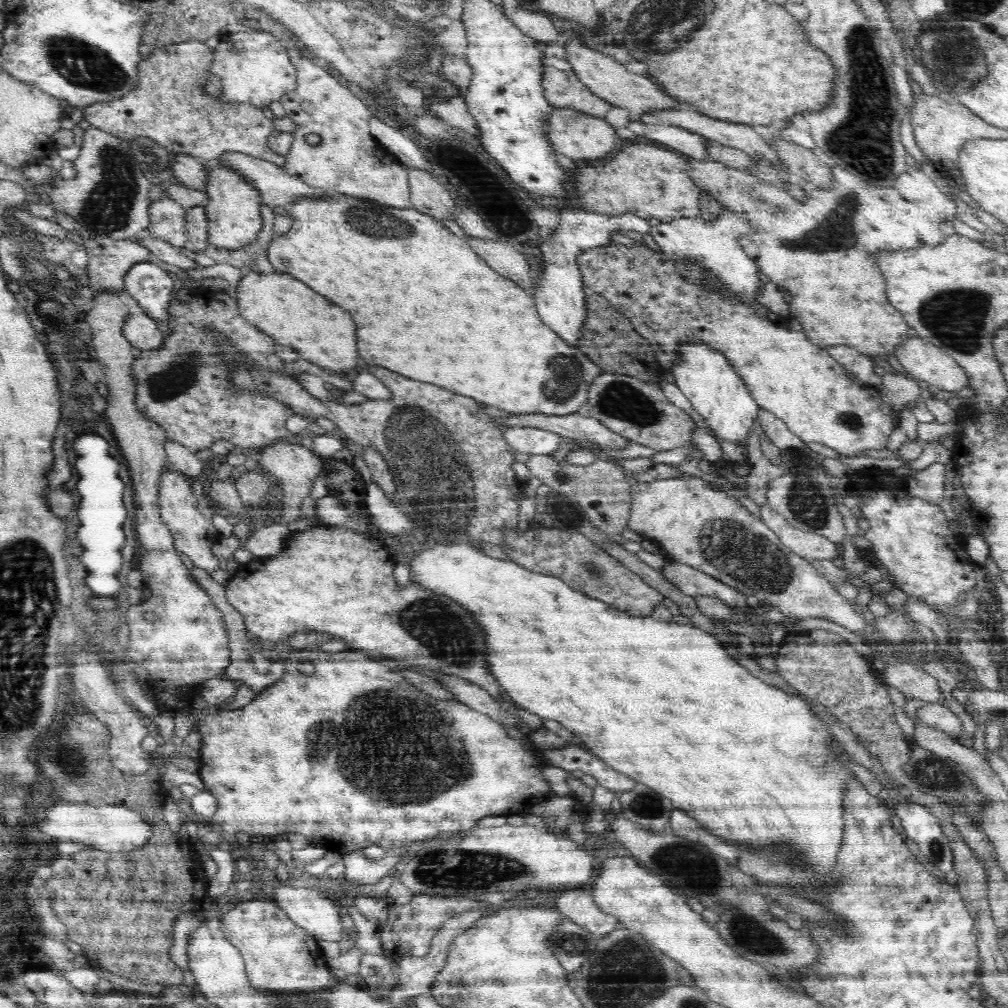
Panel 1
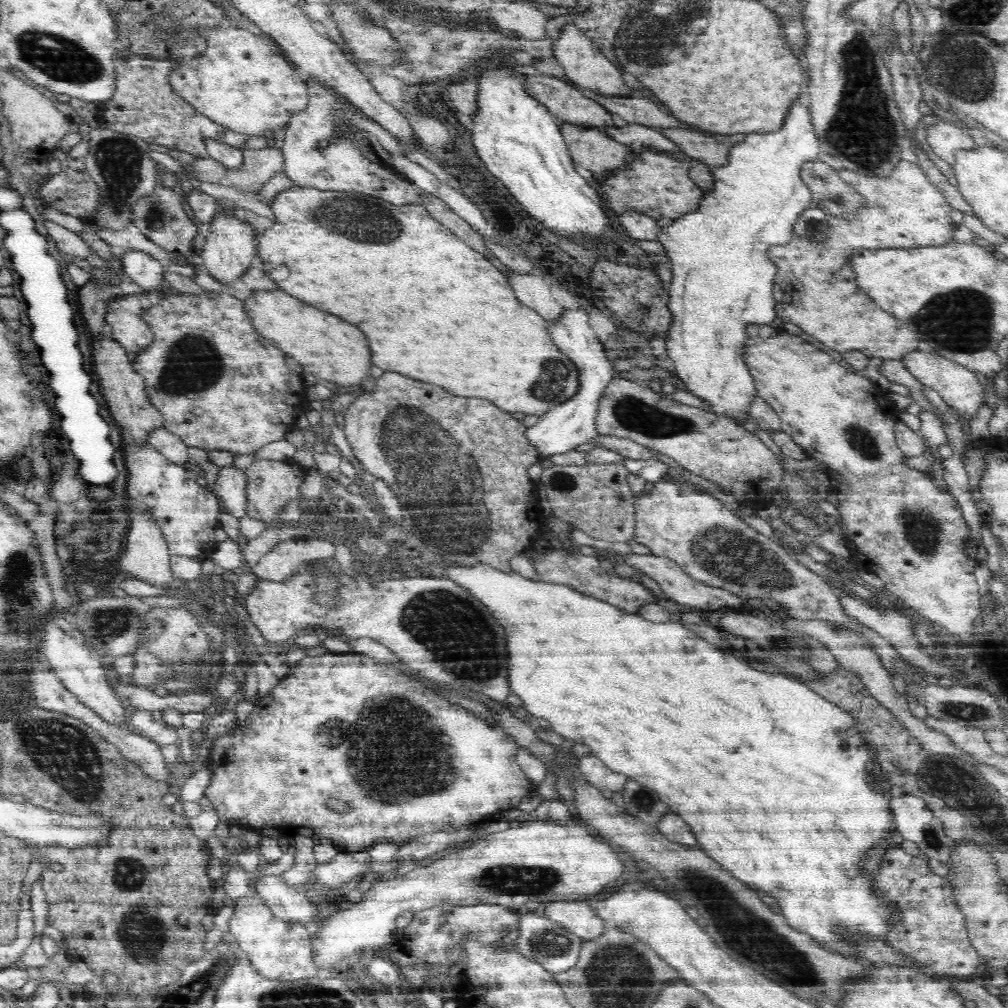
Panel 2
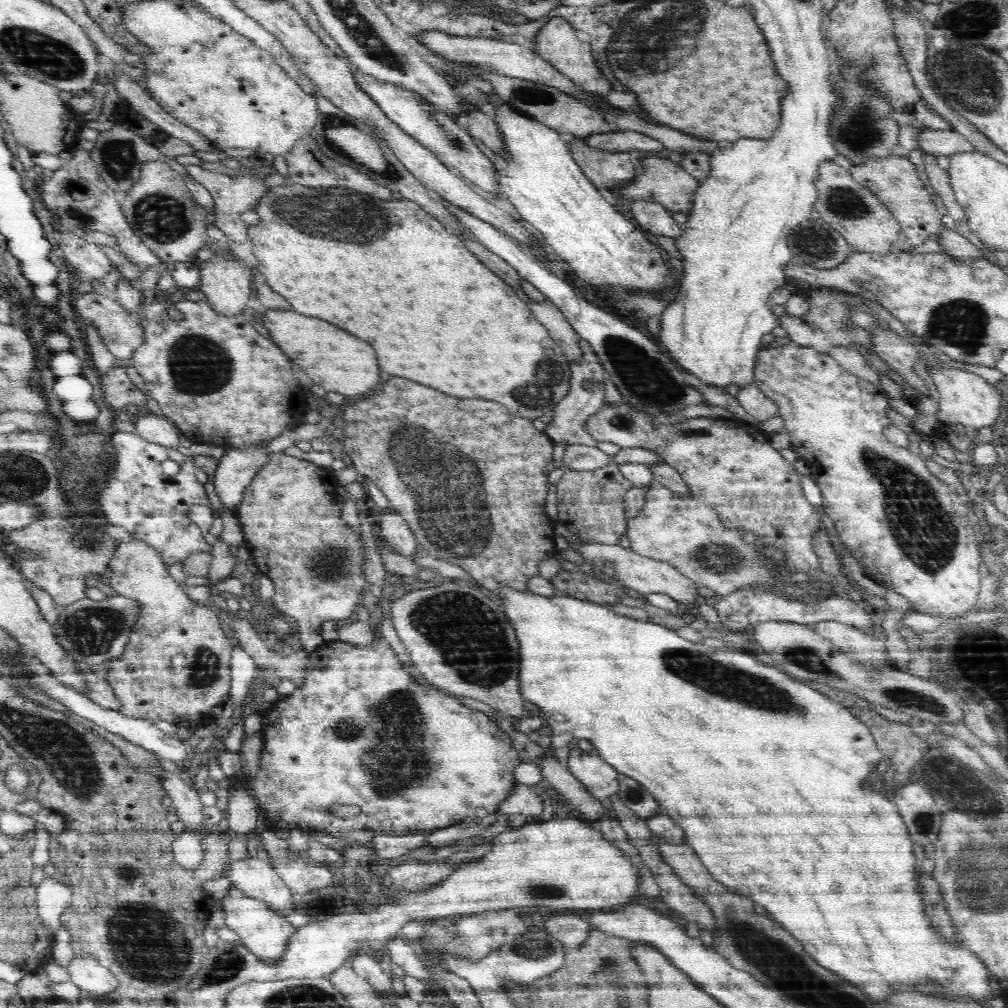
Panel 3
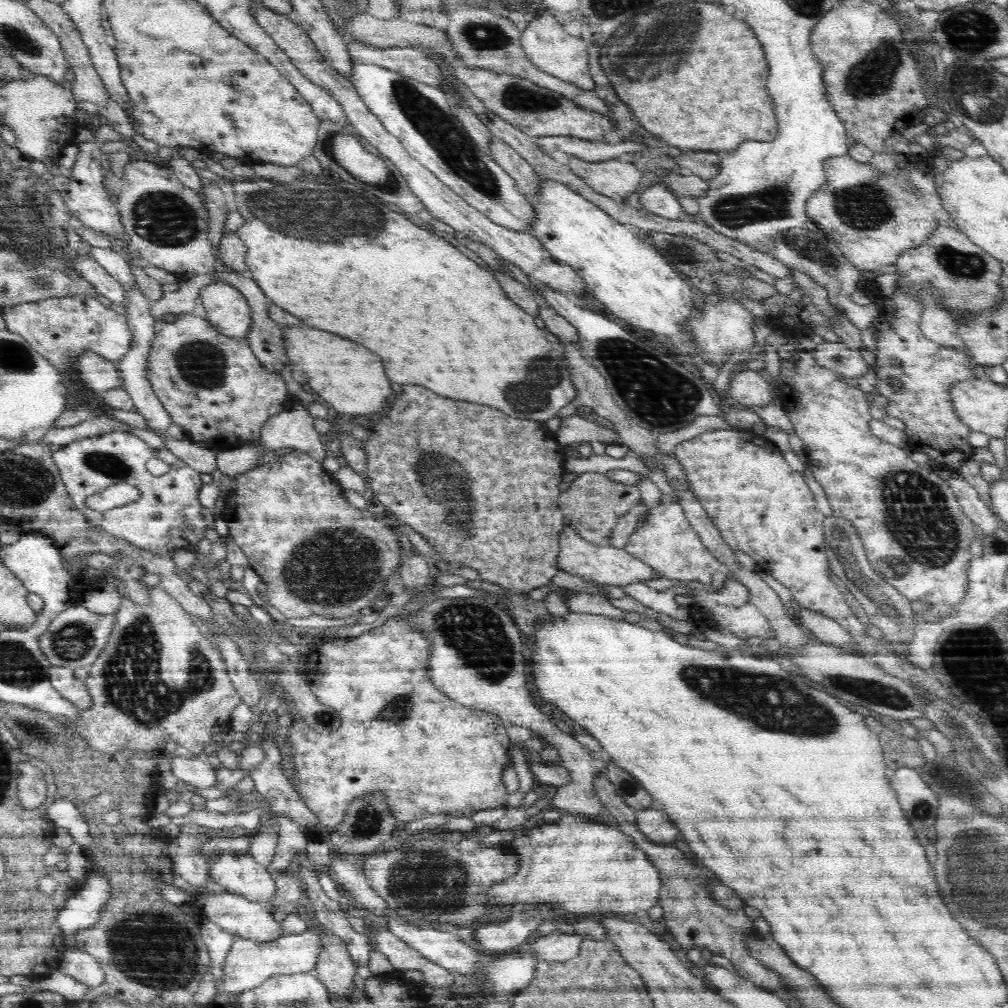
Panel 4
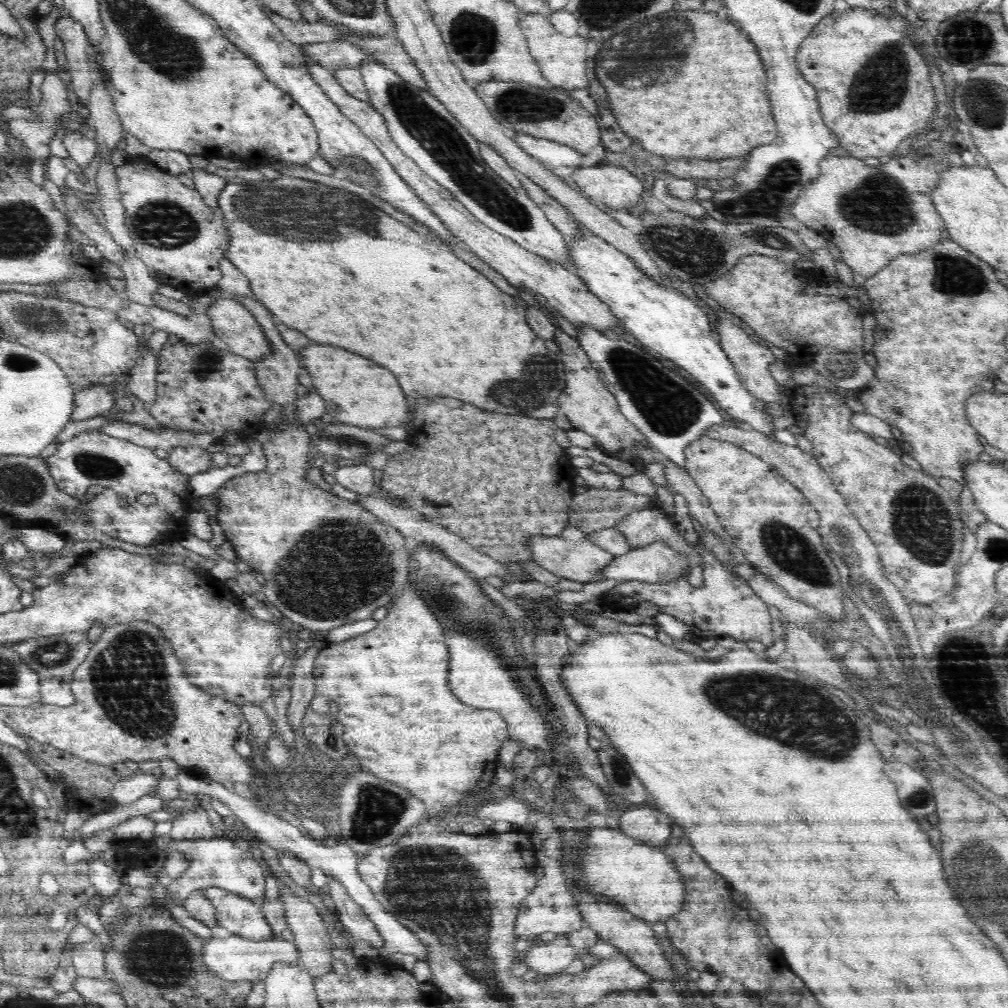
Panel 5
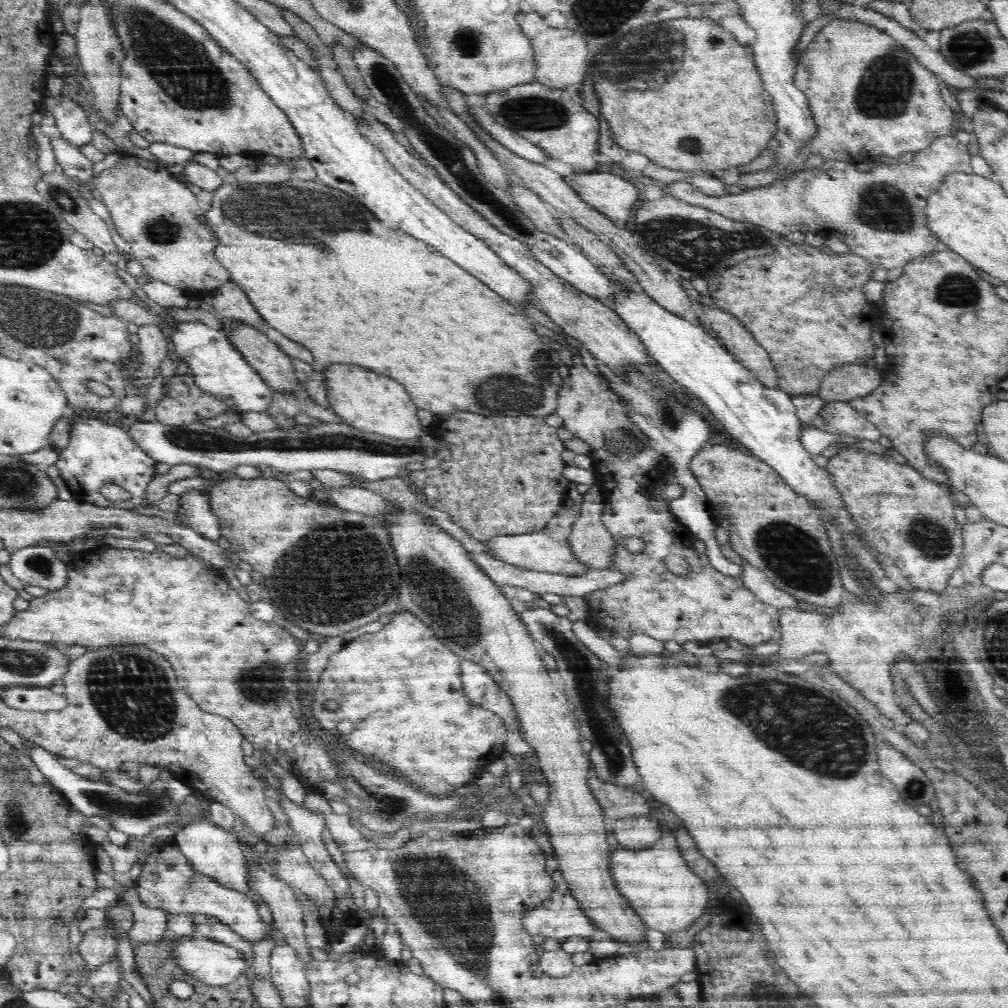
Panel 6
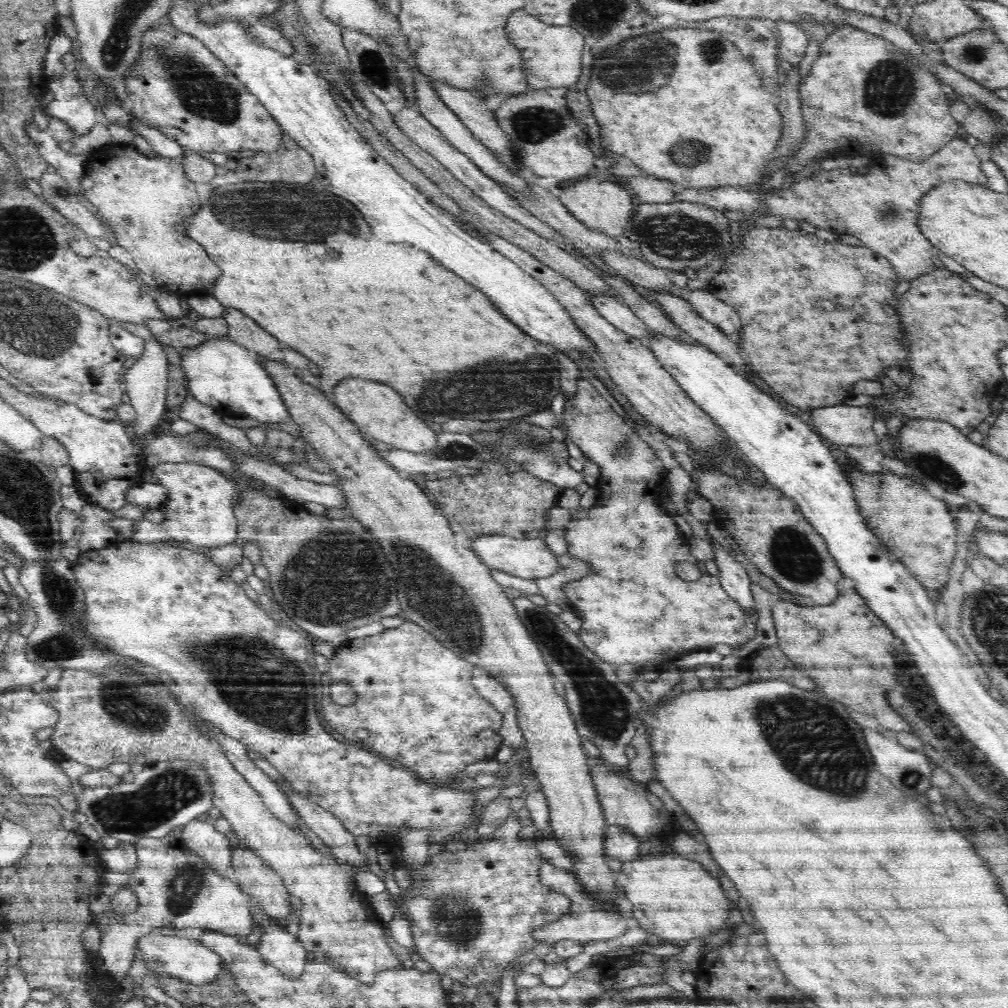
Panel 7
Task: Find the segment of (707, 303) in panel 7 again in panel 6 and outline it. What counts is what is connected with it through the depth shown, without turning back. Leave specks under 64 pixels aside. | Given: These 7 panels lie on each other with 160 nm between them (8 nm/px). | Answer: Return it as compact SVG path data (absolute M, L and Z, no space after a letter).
M695 304L701 316L710 322L710 326L724 342L724 346L748 369L760 384L769 389L778 388L778 377L768 351L762 348L752 333L732 314L716 305Z

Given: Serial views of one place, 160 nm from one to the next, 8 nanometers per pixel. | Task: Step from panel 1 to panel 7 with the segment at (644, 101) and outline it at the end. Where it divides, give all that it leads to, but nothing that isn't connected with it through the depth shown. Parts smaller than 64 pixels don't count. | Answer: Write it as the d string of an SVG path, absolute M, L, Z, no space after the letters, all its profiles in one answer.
M515 10L508 19L508 41L523 54L522 68L527 72L527 83L532 89L560 88L574 85L582 78L585 39L569 26L548 25L535 15Z

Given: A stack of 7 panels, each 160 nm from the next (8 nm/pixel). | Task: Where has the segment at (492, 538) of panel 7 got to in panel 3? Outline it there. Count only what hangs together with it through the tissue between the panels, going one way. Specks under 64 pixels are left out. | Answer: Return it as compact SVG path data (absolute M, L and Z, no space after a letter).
M599 543L572 544L572 550L579 552L584 561L588 564L598 564L601 561L614 564L614 575L612 577L619 585L628 586L638 595L658 593L668 594L671 598L680 604L694 604L699 601L697 590L698 585L691 579L686 578L676 567L670 563L661 562L658 559L652 559L638 555L630 549L621 548L619 545L602 545Z

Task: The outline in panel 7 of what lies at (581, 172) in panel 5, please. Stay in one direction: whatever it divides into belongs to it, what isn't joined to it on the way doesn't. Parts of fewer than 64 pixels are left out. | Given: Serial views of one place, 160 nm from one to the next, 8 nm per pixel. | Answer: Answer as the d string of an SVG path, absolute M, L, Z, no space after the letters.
M590 178L586 182L576 180L576 184L570 185L570 188L563 184L563 190L558 194L557 199L566 206L574 218L588 226L590 230L601 232L614 239L623 236L628 219L633 216L632 196L626 190L622 190L620 184L612 182L596 182Z

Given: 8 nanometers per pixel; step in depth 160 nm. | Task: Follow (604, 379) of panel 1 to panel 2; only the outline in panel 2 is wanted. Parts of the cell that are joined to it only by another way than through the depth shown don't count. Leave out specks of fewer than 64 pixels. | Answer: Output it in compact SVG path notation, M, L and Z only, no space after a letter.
M615 376L612 382L608 382L608 386L602 392L600 402L597 403L596 430L599 434L625 438L653 450L654 453L659 452L664 456L670 456L682 468L704 480L710 480L724 493L739 500L741 507L752 511L766 507L768 501L764 501L765 496L772 494L773 490L776 490L775 486L782 485L781 460L748 427L744 428L740 423L729 421L728 418L717 416L698 407L671 401L665 397L662 402L648 384L643 386L638 381Z

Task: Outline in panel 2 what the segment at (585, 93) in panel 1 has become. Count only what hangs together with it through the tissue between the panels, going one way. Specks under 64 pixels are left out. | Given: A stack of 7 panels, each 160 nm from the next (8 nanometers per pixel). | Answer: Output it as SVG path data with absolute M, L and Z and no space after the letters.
M538 75L530 76L527 86L559 123L600 128L613 124L611 112L596 100L584 96L576 85L572 86L552 75Z

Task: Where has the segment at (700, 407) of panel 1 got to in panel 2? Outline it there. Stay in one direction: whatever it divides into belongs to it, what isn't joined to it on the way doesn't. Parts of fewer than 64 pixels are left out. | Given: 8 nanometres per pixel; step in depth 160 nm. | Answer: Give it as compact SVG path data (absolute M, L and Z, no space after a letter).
M797 99L781 127L756 137L746 135L742 142L730 148L726 166L711 170L714 188L703 193L699 208L674 219L671 225L657 232L658 241L674 264L668 304L674 322L667 330L667 356L672 359L681 386L712 404L717 416L746 418L748 404L757 397L754 377L741 358L744 327L754 323L770 325L777 316L778 303L772 297L776 268L765 252L768 246L788 243L789 236L794 233L794 222L810 208L812 191L801 180L801 164L810 159L818 162L821 153L811 122L809 110Z

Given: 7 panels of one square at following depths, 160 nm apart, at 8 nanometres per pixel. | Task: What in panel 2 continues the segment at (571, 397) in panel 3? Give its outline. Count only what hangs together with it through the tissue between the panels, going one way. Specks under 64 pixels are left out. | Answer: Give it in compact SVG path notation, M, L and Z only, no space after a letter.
M568 310L558 321L547 322L547 327L554 344L578 366L579 390L570 400L543 414L535 425L525 428L523 435L525 440L538 449L542 458L568 452L580 444L592 443L598 433L596 430L597 403L600 402L608 382L612 382L612 378L616 376L613 364L606 358L605 350L594 330L590 328L588 314L584 310L580 312Z

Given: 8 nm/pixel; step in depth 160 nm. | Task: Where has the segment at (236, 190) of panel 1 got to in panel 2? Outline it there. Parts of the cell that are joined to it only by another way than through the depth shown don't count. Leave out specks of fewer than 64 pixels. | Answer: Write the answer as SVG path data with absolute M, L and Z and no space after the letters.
M222 212L218 216L214 215L213 219L214 222L210 222L209 234L201 252L203 268L214 280L230 285L238 278L242 278L246 270L252 266L257 246L254 246L254 236L250 226L240 222L236 216L226 216Z

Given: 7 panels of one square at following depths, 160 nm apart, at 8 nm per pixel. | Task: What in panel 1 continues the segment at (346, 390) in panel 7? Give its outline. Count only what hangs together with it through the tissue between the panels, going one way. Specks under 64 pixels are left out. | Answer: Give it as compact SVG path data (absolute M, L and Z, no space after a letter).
M250 269L237 284L240 315L259 327L278 344L292 348L302 360L312 362L332 374L343 375L358 364L356 324L340 306L330 304L324 296L310 290L294 275L275 271L272 274Z

